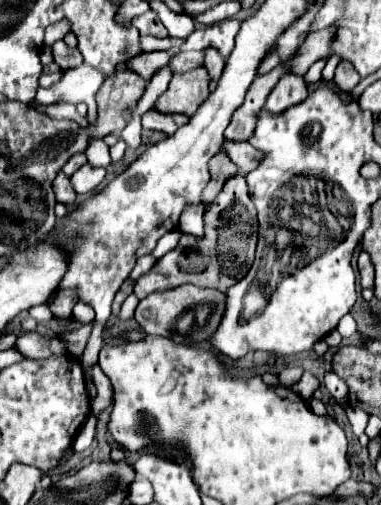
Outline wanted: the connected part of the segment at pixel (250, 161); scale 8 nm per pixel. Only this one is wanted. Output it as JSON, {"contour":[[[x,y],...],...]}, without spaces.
{"contour":[[[225,142],[223,148],[227,148],[227,156],[231,158],[231,162],[245,174],[257,168],[259,162],[263,160],[263,152],[255,150],[251,144],[227,144]]]}

